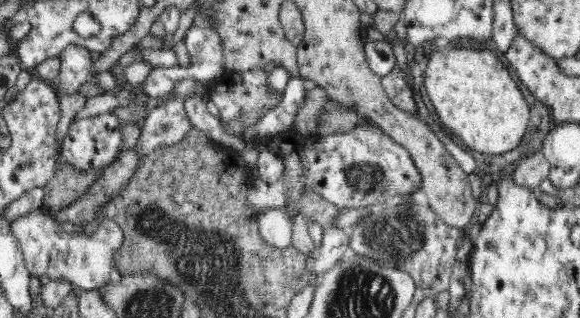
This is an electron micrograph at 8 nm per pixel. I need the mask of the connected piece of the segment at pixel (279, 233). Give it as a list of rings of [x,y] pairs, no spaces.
[[[282,209],[260,211],[256,217],[262,240],[276,250],[286,250],[291,245],[293,222]]]

